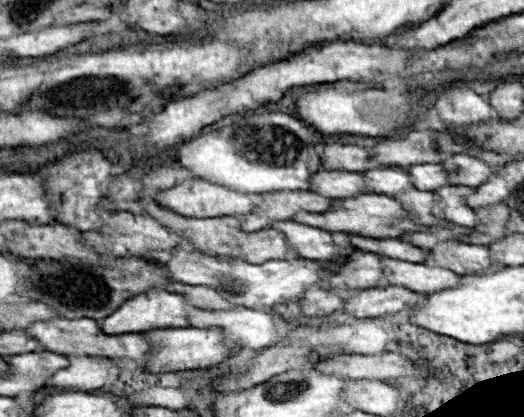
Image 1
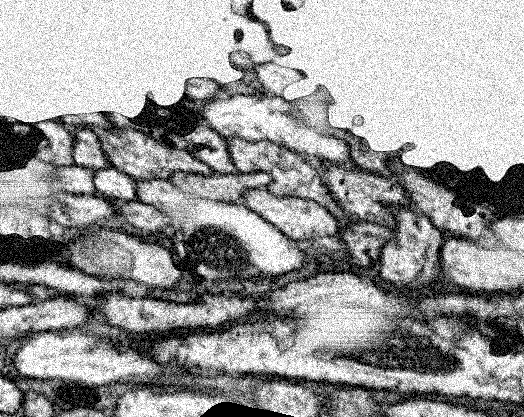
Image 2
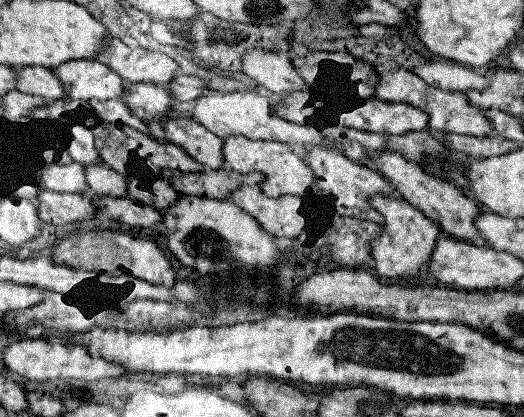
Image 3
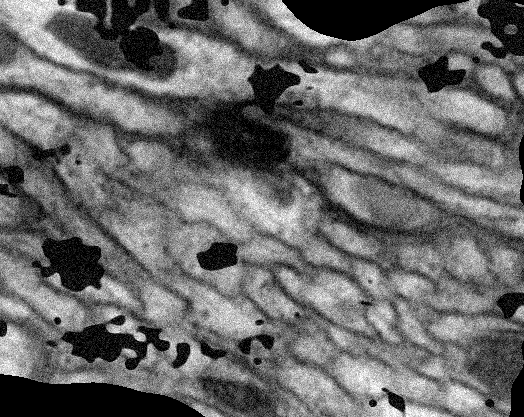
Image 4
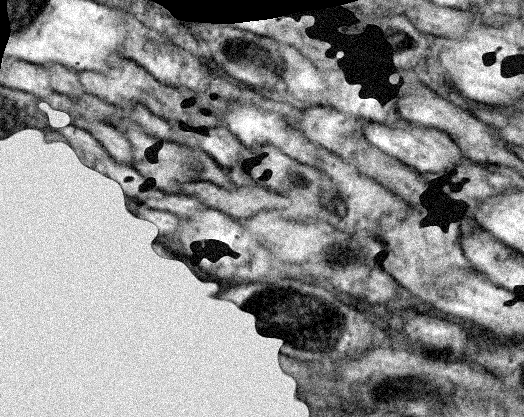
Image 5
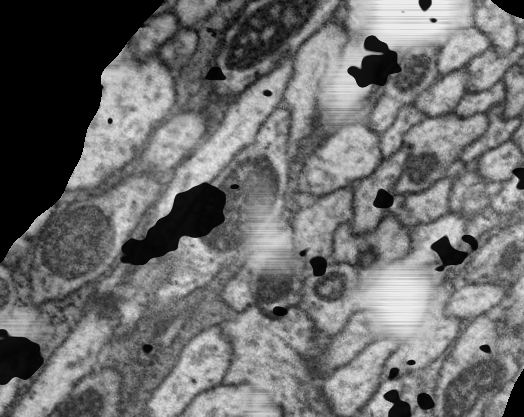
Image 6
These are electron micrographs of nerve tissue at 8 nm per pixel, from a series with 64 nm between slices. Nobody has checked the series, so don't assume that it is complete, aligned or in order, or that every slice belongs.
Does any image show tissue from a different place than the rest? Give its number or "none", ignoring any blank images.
none

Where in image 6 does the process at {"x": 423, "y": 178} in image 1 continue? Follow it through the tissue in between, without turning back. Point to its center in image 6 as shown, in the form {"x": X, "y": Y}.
{"x": 462, "y": 45}

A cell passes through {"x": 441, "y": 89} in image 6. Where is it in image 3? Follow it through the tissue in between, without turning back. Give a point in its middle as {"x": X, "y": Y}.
{"x": 104, "y": 182}

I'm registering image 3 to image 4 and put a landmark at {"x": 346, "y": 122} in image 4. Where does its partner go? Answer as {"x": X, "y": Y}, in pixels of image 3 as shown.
{"x": 150, "y": 324}

